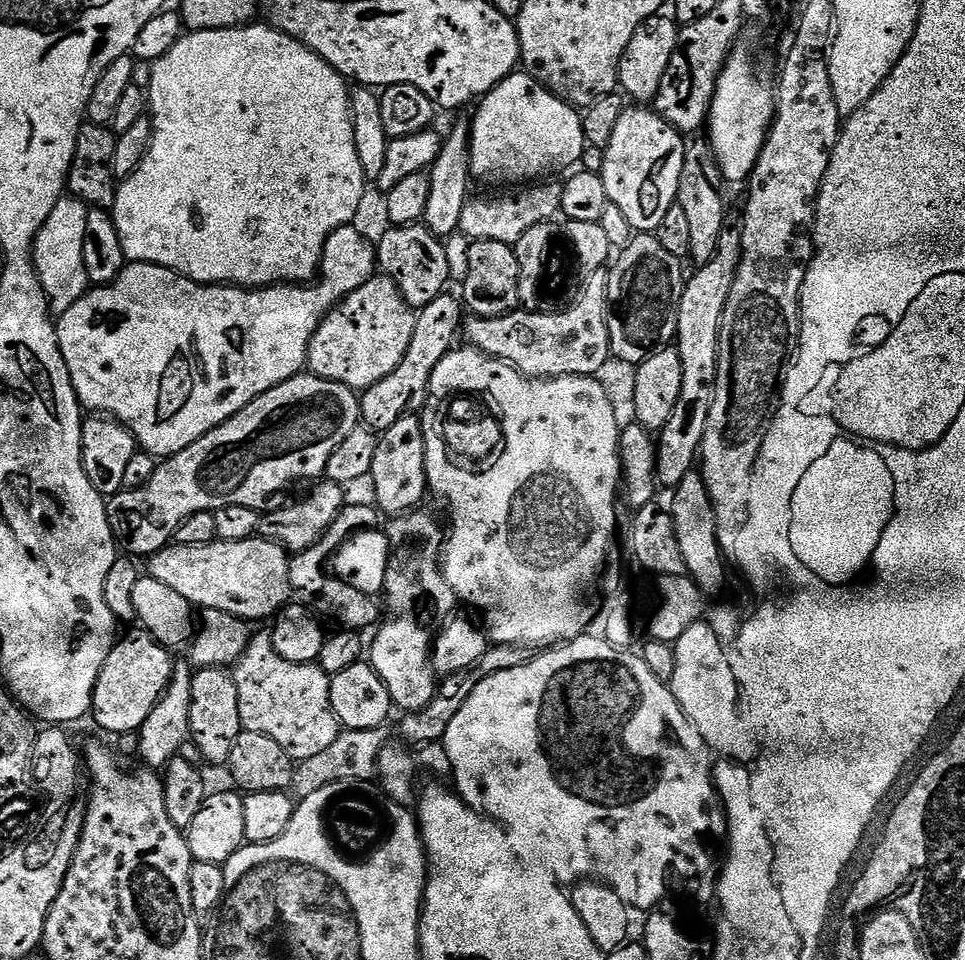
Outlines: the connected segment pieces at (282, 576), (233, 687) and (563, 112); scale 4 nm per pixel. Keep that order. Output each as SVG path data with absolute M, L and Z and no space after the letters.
M253 538L242 542L215 540L206 546L186 546L175 542L147 557L150 575L176 590L197 609L218 610L245 622L271 617L290 600L288 586L289 553L275 540Z
M227 667L202 668L193 675L190 694L190 740L204 760L227 765L230 749L242 731L236 677Z
M517 70L507 76L498 87L492 89L479 101L480 109L476 117L470 120L470 158L472 159L472 176L500 176L504 186L524 186L529 182L548 178L551 172L560 172L563 168L571 169L586 153L582 116L573 105L558 98L550 90L546 90L523 70Z

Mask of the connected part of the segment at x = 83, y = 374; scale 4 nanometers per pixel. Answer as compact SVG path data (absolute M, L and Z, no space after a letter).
M356 226L339 228L330 234L330 238L324 247L324 253L320 259L320 273L315 282L301 282L299 284L274 284L263 288L246 289L239 286L225 286L222 284L200 284L197 280L191 280L180 272L175 272L164 267L163 264L142 264L132 262L125 266L117 280L112 284L93 287L85 292L70 310L59 313L55 321L58 334L58 346L62 350L62 358L66 362L66 370L72 379L72 385L76 391L76 397L80 399L89 413L103 414L105 417L120 421L131 430L137 445L143 451L149 452L157 458L167 458L186 450L198 438L202 438L210 430L214 430L222 422L229 420L234 414L238 414L254 398L266 394L274 386L286 382L292 376L301 375L308 359L308 347L314 330L324 320L324 316L335 304L339 304L345 296L349 296L358 286L362 286L371 276L377 275L378 261L373 241L368 241Z

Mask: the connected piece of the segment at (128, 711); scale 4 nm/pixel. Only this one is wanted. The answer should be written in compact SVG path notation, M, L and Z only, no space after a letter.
M137 631L133 636L121 635L113 643L92 695L94 717L108 732L139 733L146 718L150 718L150 710L154 710L154 706L168 689L172 677L173 653L148 632Z

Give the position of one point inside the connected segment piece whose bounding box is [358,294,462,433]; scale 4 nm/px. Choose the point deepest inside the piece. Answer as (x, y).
(437, 325)

